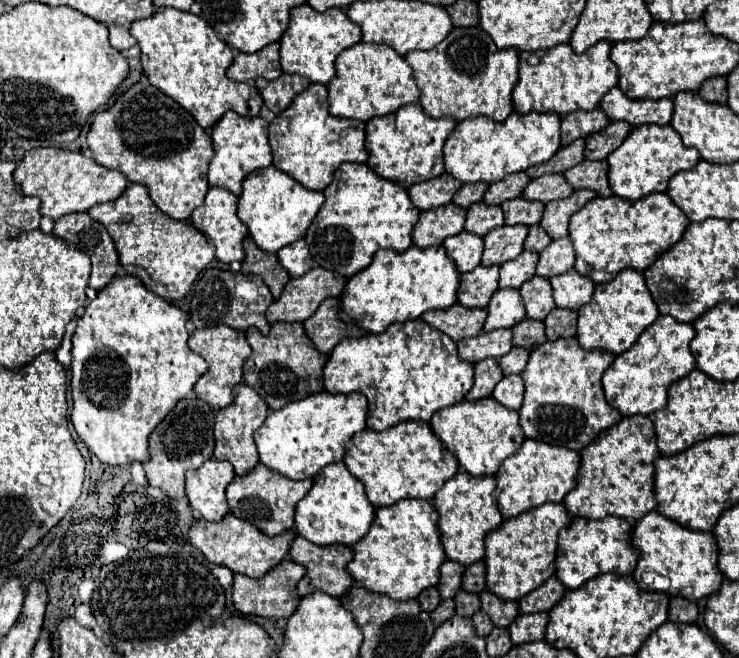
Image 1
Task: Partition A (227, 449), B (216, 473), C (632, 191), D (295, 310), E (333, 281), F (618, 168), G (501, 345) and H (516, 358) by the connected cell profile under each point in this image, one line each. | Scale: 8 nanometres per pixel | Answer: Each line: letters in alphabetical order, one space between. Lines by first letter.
A
B
C F
D E
G
H

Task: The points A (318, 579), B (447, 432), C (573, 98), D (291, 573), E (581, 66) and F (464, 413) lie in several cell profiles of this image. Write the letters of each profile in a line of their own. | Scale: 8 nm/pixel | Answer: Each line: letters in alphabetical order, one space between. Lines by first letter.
A
B F
C E
D

